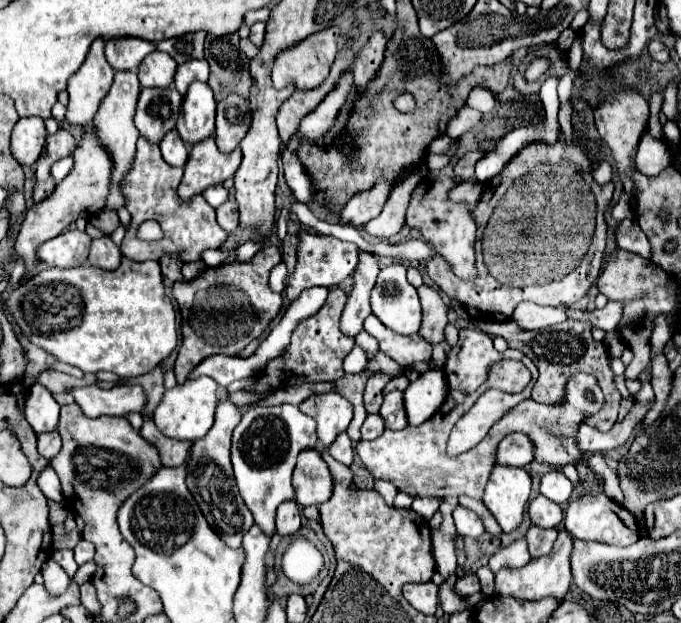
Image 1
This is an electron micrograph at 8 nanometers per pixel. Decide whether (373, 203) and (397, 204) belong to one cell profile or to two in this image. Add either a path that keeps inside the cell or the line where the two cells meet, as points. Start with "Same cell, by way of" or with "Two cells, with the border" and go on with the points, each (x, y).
Two cells, with the border (364, 226), (370, 220), (380, 215), (389, 199), (393, 183)

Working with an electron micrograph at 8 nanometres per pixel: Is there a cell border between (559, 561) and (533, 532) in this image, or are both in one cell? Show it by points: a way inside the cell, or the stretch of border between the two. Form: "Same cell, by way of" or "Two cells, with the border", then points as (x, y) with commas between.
Two cells, with the border (533, 558), (537, 559), (538, 557), (543, 557), (544, 555), (550, 554), (554, 541), (556, 541), (558, 536), (557, 528)

